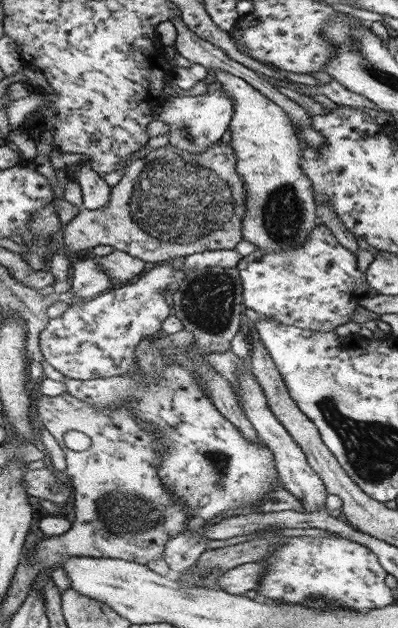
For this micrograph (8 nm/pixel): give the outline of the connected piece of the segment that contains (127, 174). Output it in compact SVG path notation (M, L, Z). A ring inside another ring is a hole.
M218 140L215 144L208 146L205 152L200 154L191 154L184 150L177 150L170 144L164 147L159 147L149 151L141 159L131 161L127 167L124 168L123 176L111 187L111 194L109 196L109 202L103 208L99 210L80 210L75 218L73 218L66 226L63 227L63 243L65 252L67 255L78 253L81 250L87 250L88 248L94 248L100 245L109 246L111 249L129 254L129 256L141 260L143 263L159 263L163 261L169 261L175 258L185 258L191 254L204 252L204 251L219 251L219 250L232 250L241 240L241 220L245 216L245 187L241 183L238 174L236 173L235 155L229 143L223 143Z

